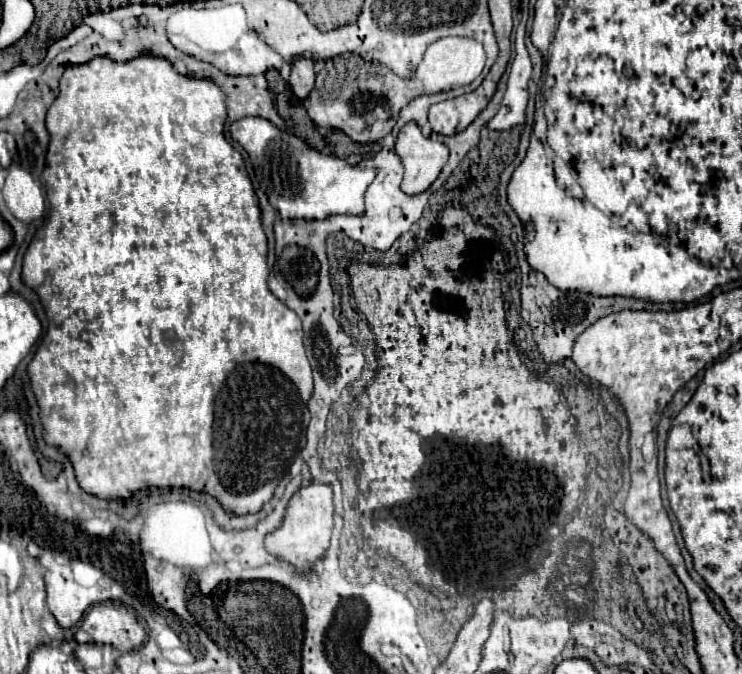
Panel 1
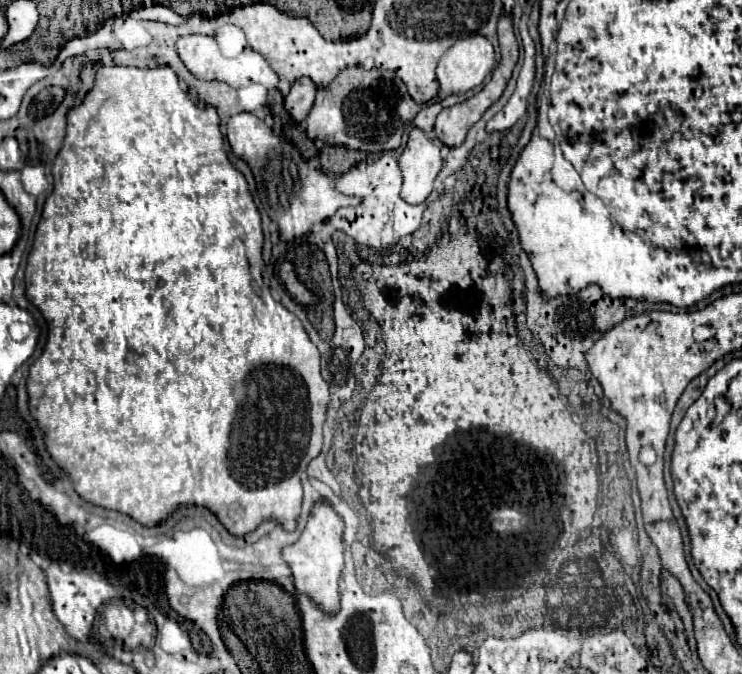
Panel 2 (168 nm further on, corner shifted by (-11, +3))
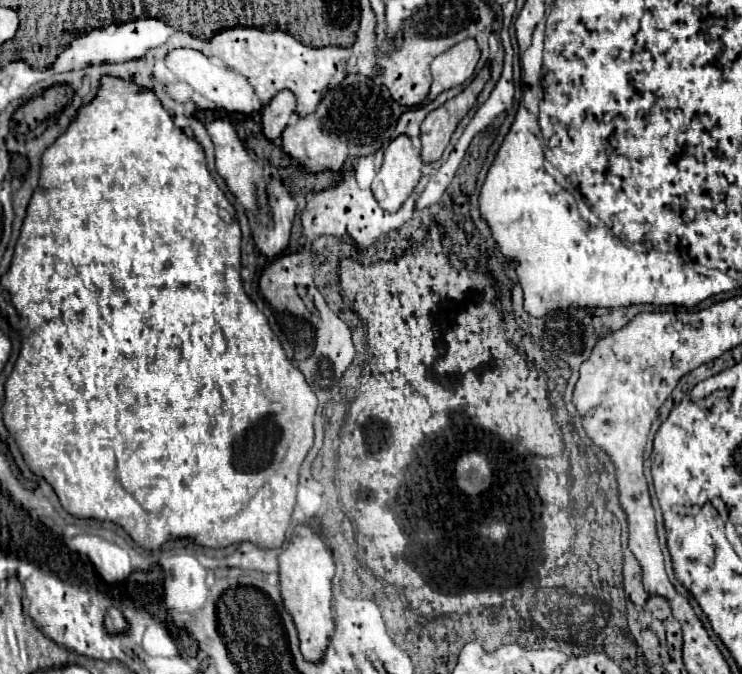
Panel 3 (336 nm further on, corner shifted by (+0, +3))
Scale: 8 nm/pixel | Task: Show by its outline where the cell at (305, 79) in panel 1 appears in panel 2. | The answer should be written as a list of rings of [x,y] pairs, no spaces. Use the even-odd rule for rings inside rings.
[[[299,79],[291,85],[289,95],[285,97],[285,109],[295,123],[301,123],[313,107],[317,87],[311,79]]]

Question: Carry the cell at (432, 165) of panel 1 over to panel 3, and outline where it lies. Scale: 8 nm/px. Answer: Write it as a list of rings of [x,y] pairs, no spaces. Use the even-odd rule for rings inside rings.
[[[398,135],[384,151],[384,163],[374,177],[372,193],[386,211],[398,211],[422,177],[422,157],[408,135]]]

